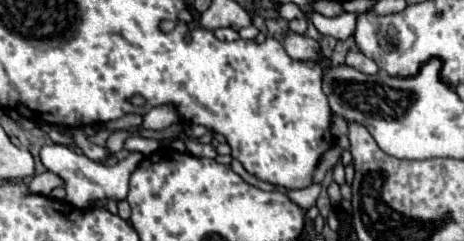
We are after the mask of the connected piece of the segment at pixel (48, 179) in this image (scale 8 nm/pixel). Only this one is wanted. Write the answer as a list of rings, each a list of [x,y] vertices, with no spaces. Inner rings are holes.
[[[44,172],[44,174],[38,174],[38,176],[32,176],[30,178],[30,192],[34,194],[44,194],[48,196],[52,192],[52,188],[56,186],[62,186],[62,180],[56,176],[56,174],[50,174],[50,172]]]

